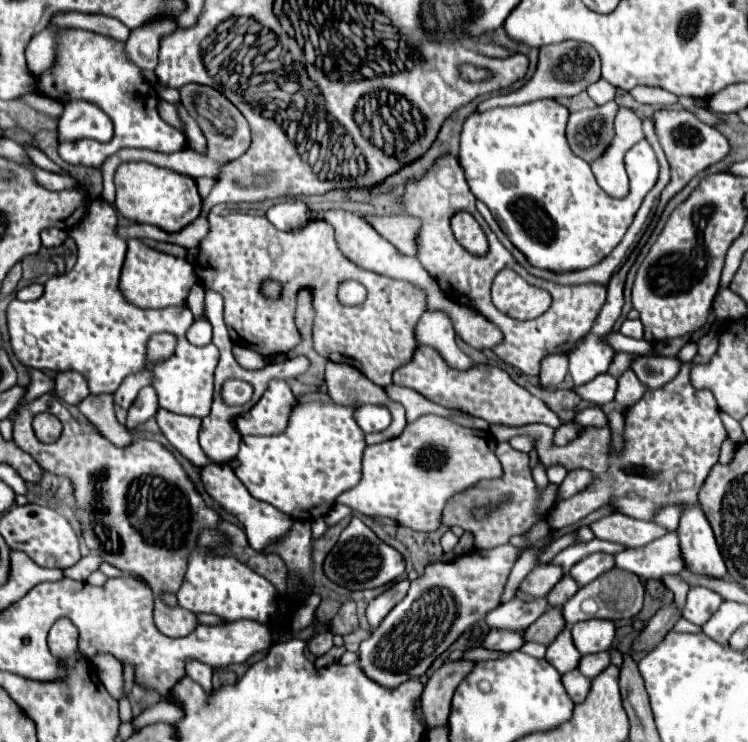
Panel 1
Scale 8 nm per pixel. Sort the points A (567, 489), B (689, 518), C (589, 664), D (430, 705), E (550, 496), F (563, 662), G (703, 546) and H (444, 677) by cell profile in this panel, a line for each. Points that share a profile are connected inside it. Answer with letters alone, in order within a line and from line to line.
A
B G
C
D H
E
F

